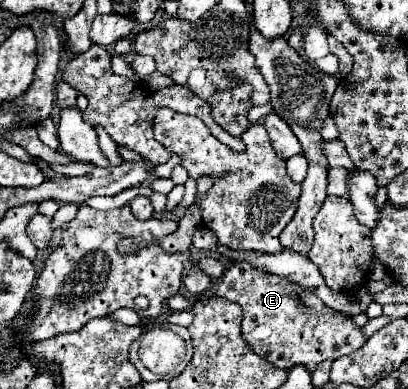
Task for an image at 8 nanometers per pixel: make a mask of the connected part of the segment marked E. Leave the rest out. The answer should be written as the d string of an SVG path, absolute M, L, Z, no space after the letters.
M247 262L231 264L229 270L225 270L217 296L237 302L243 308L243 338L255 354L283 370L303 364L313 372L319 362L351 354L367 340L351 318L337 316L309 288L293 284L281 276L265 274Z

